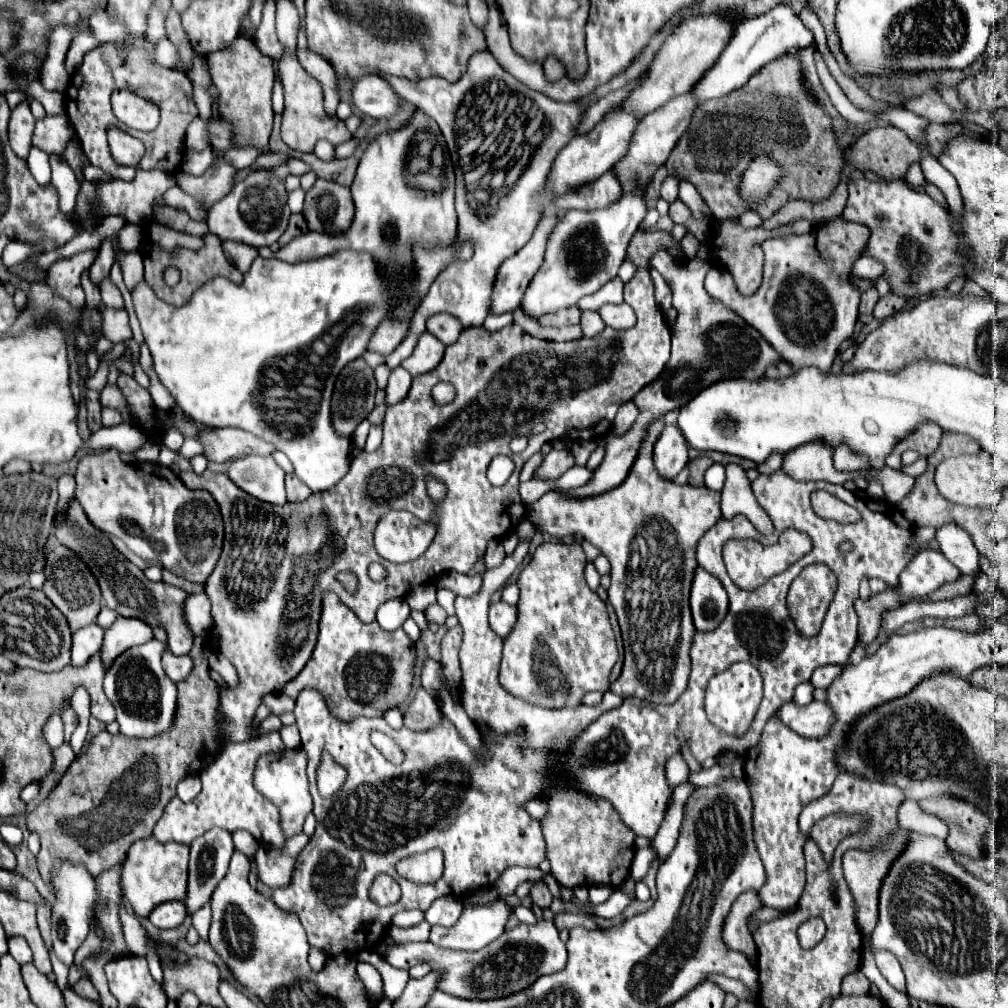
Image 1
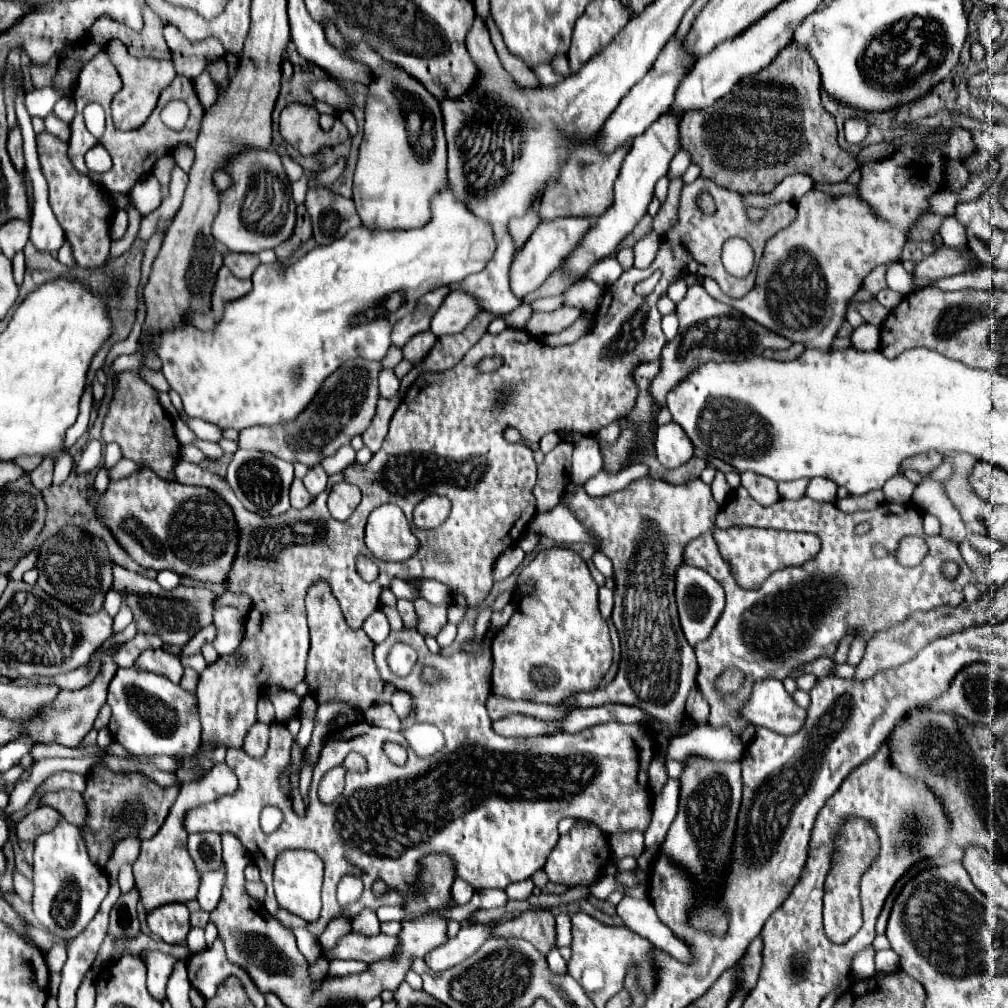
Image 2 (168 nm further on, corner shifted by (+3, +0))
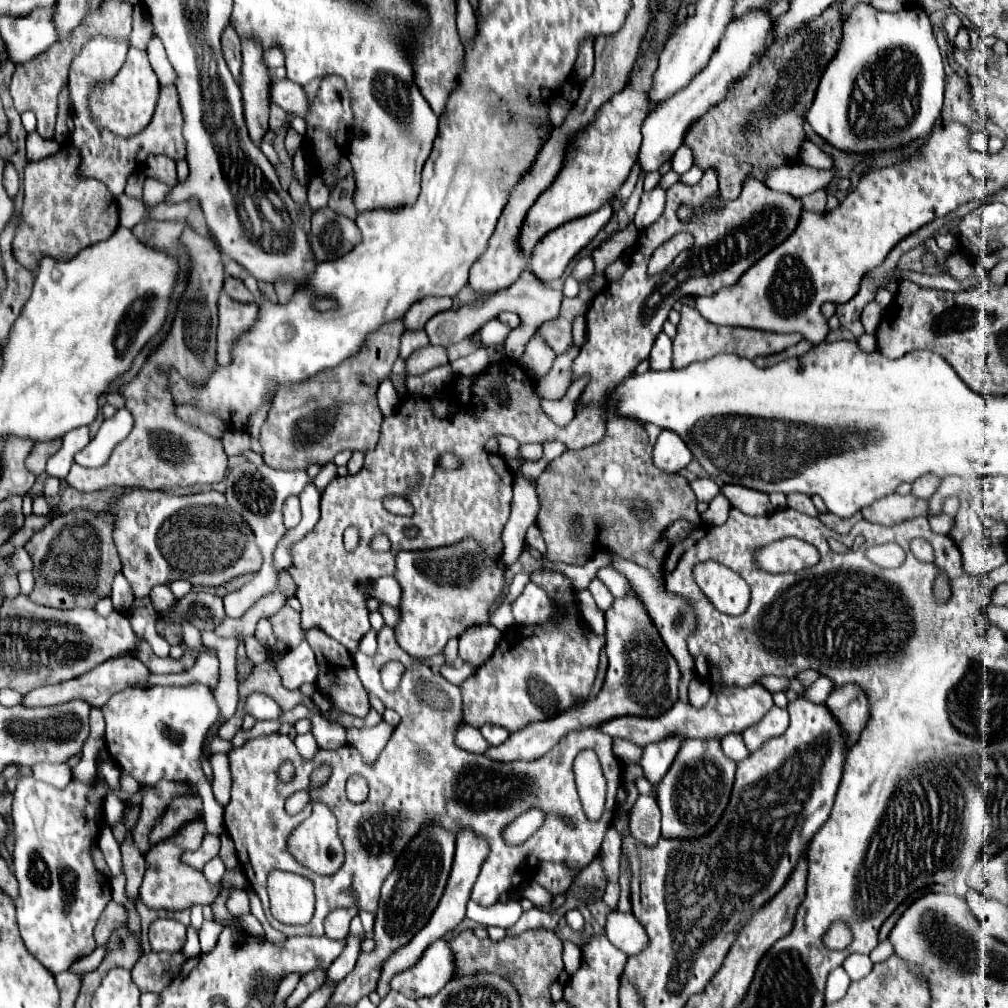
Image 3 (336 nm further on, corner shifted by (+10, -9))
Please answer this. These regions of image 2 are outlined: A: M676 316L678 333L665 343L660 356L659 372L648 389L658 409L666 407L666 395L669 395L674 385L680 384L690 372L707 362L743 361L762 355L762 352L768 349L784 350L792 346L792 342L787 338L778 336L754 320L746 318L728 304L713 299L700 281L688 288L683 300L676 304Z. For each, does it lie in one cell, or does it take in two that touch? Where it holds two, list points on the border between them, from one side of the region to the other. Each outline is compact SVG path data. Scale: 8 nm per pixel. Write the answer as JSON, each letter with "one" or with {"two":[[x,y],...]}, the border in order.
{"A":"one"}

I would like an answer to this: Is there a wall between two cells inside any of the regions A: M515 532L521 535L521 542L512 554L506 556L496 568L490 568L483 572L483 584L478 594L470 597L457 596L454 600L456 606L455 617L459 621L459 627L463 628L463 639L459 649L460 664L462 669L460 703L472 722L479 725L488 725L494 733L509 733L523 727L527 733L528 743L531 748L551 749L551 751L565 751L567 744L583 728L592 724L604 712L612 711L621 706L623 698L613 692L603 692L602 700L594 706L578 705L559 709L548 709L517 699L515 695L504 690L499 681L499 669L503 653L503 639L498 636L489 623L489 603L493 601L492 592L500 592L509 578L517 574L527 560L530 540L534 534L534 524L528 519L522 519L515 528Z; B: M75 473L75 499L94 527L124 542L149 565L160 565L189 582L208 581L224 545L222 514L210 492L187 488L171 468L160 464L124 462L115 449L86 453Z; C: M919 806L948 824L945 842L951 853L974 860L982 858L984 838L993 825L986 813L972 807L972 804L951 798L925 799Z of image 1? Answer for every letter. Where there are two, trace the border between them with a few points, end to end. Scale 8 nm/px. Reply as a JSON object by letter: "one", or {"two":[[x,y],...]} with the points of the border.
{"A":"one","B":"one","C":"one"}

